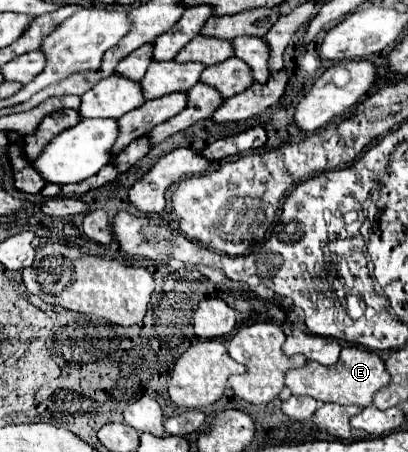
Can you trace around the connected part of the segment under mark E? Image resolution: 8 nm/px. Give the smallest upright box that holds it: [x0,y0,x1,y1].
[286,347,390,407]

